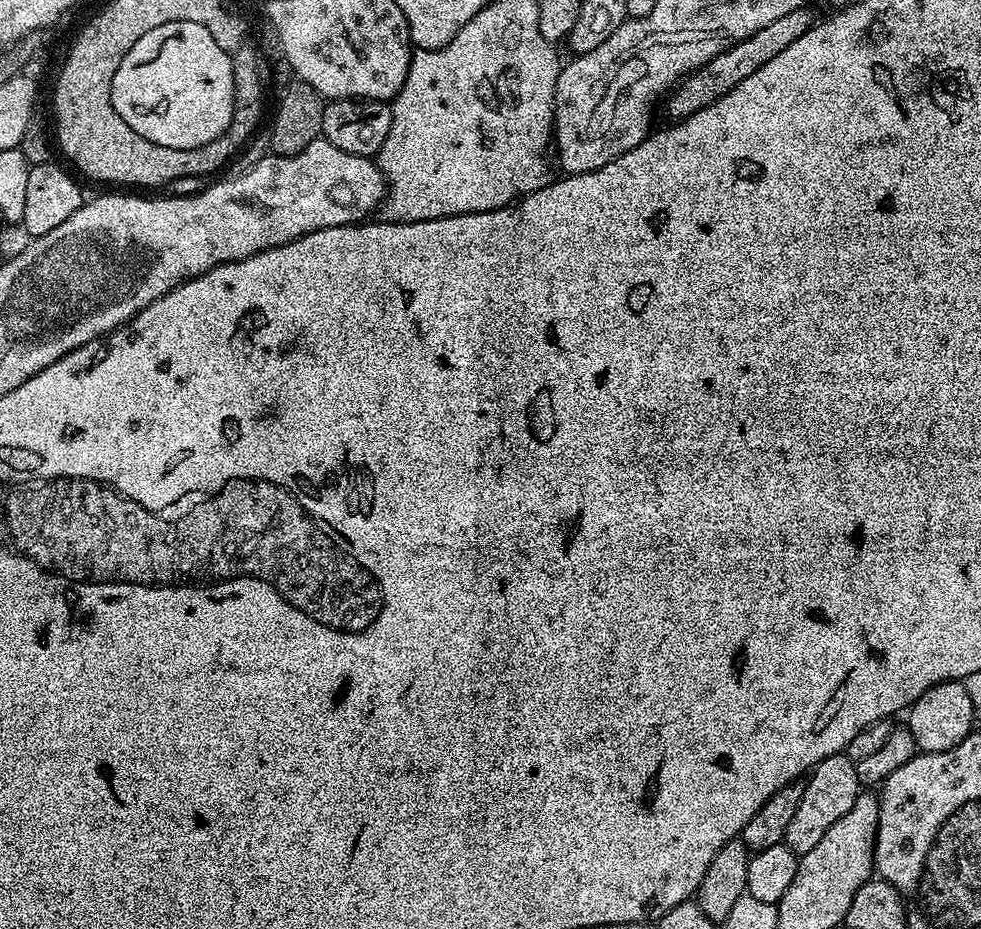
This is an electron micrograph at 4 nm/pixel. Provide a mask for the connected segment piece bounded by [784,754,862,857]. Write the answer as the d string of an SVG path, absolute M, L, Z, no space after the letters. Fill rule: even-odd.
M847 754L831 756L822 762L818 762L810 775L803 781L802 802L798 802L798 810L794 810L794 818L790 818L790 826L786 826L784 843L797 857L805 856L818 841L822 834L854 806L856 799L862 794L862 785L858 782L858 770L856 761L850 759Z

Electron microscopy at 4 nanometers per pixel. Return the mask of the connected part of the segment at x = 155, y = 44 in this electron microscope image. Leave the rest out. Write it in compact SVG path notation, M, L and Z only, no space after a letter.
M166 22L166 26L154 26L154 30L140 33L138 42L126 50L118 70L114 70L114 82L110 98L118 118L158 146L170 146L170 150L194 150L214 142L230 126L234 114L234 70L232 56L198 22Z

